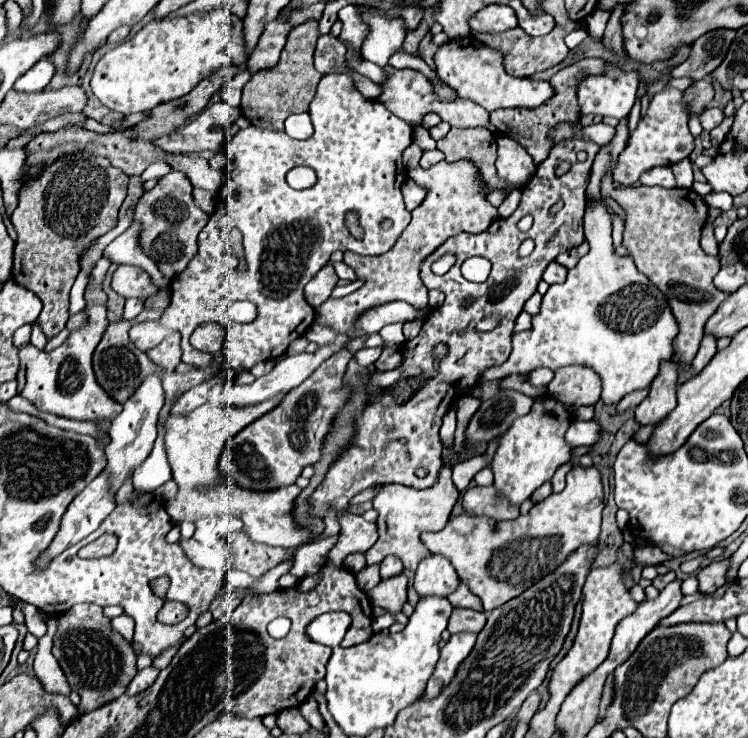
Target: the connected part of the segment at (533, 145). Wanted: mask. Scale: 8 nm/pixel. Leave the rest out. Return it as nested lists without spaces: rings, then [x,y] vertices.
[[[578,60],[566,68],[562,68],[560,72],[556,72],[550,80],[552,88],[554,88],[554,94],[552,98],[548,98],[542,106],[538,108],[508,108],[508,110],[494,110],[492,112],[492,124],[496,126],[496,130],[504,136],[510,136],[514,140],[518,140],[526,150],[528,154],[534,158],[534,164],[542,164],[546,158],[548,158],[548,152],[554,144],[554,140],[550,138],[550,130],[560,124],[560,122],[570,122],[570,124],[578,124],[580,122],[580,106],[578,106],[578,98],[576,98],[576,92],[578,92],[578,84],[586,78],[586,76],[598,76],[598,74],[604,74],[604,68],[606,66],[606,60]]]

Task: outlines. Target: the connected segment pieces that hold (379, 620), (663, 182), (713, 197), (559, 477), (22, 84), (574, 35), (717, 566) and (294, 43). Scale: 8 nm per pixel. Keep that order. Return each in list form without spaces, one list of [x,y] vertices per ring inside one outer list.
[[[386,612],[386,614],[382,614],[382,616],[376,616],[376,618],[374,618],[374,632],[388,630],[394,622],[406,624],[406,622],[408,622],[408,618],[406,618],[402,612],[398,612],[398,614],[390,614],[390,612]]]
[[[656,166],[650,168],[640,176],[642,186],[662,186],[662,188],[676,188],[676,180],[670,166]]]
[[[714,192],[704,196],[704,202],[708,208],[720,208],[720,210],[730,210],[732,208],[732,198],[728,192]]]
[[[568,462],[568,464],[564,464],[556,474],[554,474],[554,478],[552,478],[552,492],[562,492],[564,490],[564,476],[566,476],[566,472],[572,468],[572,464]]]
[[[40,60],[38,64],[34,64],[34,68],[30,68],[30,72],[26,72],[26,76],[16,80],[14,90],[18,90],[18,92],[44,90],[50,84],[54,72],[56,72],[56,66],[50,60]]]
[[[580,24],[580,28],[572,30],[572,32],[566,36],[566,46],[568,46],[570,50],[574,50],[576,46],[580,46],[580,42],[582,42],[584,38],[586,38],[586,26]]]
[[[728,560],[712,562],[710,566],[698,570],[696,580],[698,580],[698,592],[712,594],[712,590],[718,590],[726,582],[726,570],[728,570]]]
[[[306,22],[292,28],[280,62],[270,72],[258,72],[244,84],[240,110],[246,118],[254,118],[258,124],[280,124],[280,120],[288,118],[290,114],[308,112],[308,104],[314,98],[316,86],[322,78],[322,74],[314,68],[316,40],[318,22]]]

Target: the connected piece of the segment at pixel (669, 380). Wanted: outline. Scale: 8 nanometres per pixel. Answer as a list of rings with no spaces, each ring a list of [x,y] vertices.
[[[670,360],[662,364],[662,372],[654,378],[652,390],[634,410],[634,420],[640,426],[654,426],[672,412],[676,404],[676,364]]]

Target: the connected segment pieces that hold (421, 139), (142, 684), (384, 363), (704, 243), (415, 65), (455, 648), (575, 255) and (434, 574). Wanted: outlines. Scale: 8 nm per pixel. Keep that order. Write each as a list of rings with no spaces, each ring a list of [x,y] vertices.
[[[422,126],[414,128],[414,142],[416,142],[422,150],[432,150],[432,148],[436,148],[434,138],[432,138],[432,136],[422,128]]]
[[[148,666],[148,668],[140,670],[140,672],[134,676],[134,680],[130,682],[130,686],[128,686],[126,694],[134,696],[134,694],[138,694],[138,692],[144,692],[150,684],[154,684],[154,680],[156,680],[158,672],[160,672],[160,670],[158,670],[158,668],[154,668],[154,666]]]
[[[384,348],[382,350],[382,358],[378,358],[374,362],[374,368],[378,372],[386,372],[386,370],[394,370],[398,368],[398,364],[402,362],[402,352],[398,348]]]
[[[706,222],[704,224],[704,228],[702,228],[702,238],[700,238],[700,246],[702,246],[702,250],[706,252],[706,254],[718,254],[718,242],[716,242],[716,238],[714,238],[714,226],[712,226],[712,222]]]
[[[402,48],[392,55],[388,64],[397,69],[411,68],[418,70],[425,76],[428,76],[428,78],[434,76],[432,68],[430,68],[420,57],[408,54]]]
[[[460,632],[460,634],[450,636],[446,646],[440,650],[440,660],[438,660],[430,680],[428,680],[428,686],[426,686],[426,692],[424,692],[426,698],[438,696],[440,688],[444,688],[452,680],[458,664],[474,648],[474,640],[476,640],[474,632]]]
[[[584,242],[584,244],[580,244],[578,248],[570,248],[570,250],[566,250],[566,252],[562,252],[558,258],[556,258],[556,262],[560,264],[560,266],[564,266],[564,268],[574,268],[576,264],[578,264],[578,260],[584,256],[588,252],[588,244]]]
[[[430,554],[416,568],[414,588],[420,596],[448,596],[456,590],[460,578],[452,562],[440,554]]]

